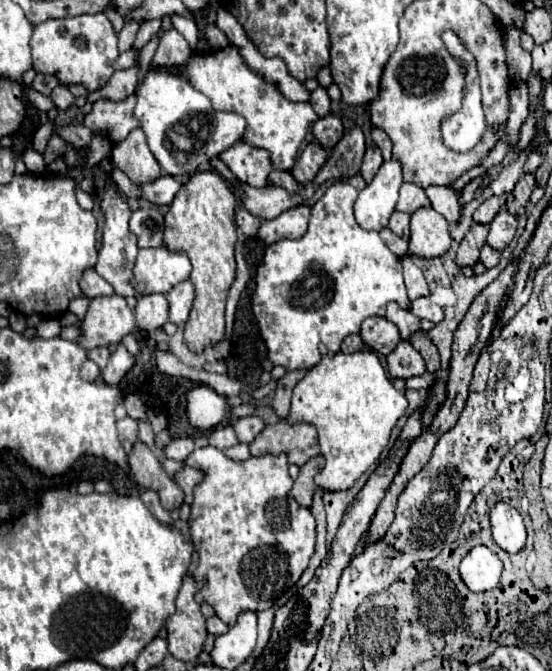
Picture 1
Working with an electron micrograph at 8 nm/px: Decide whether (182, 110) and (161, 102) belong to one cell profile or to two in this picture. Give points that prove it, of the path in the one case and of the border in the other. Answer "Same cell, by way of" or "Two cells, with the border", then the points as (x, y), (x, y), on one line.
Same cell, by way of (172, 102)

